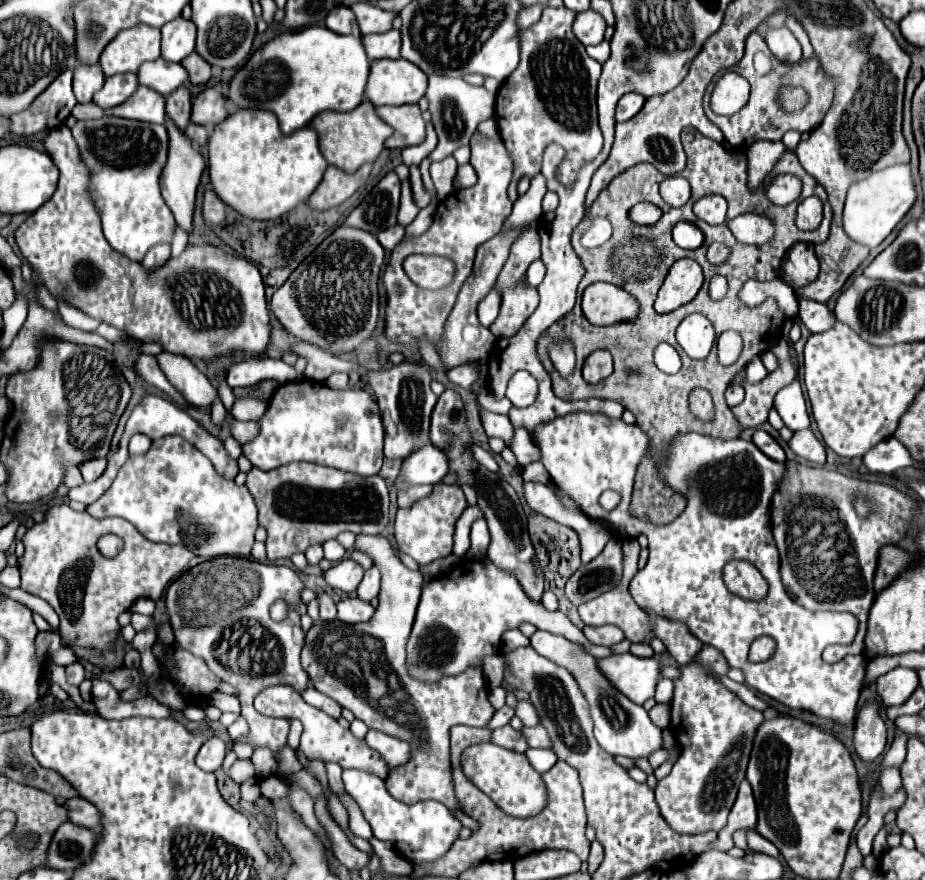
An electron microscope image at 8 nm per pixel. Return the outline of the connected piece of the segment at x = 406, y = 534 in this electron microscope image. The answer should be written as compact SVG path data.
M442 482L436 484L430 496L422 498L408 510L398 510L394 522L394 536L396 536L398 550L414 558L418 564L430 564L438 558L448 556L452 552L454 524L466 506L468 506L466 498L458 486L442 484Z

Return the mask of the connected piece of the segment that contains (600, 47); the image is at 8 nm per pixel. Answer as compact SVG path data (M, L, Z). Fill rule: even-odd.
M602 40L600 44L596 44L596 46L588 46L586 48L586 52L596 60L596 62L604 62L604 58L608 58L610 56L610 42L608 40Z

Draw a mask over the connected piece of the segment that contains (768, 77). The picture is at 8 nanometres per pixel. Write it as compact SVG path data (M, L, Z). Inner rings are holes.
M752 32L748 36L744 58L736 66L732 66L730 70L736 72L736 74L742 74L750 82L750 100L748 100L748 104L740 112L736 112L732 116L718 116L718 114L714 114L712 108L710 108L710 96L712 96L716 80L720 78L720 74L718 74L712 80L712 84L708 86L708 90L706 90L704 112L706 112L708 120L722 130L726 142L732 148L738 148L738 150L740 148L748 148L756 140L780 140L786 130L812 132L824 120L826 112L832 106L832 98L834 98L834 90L836 90L836 80L824 72L820 60L816 56L812 56L810 60L800 60L796 64L784 64L778 58L774 58L774 54L768 50L764 38L758 32ZM784 84L802 86L808 92L810 102L806 104L806 108L802 112L788 114L788 112L784 112L780 108L780 104L778 104L778 92L780 92L780 88Z

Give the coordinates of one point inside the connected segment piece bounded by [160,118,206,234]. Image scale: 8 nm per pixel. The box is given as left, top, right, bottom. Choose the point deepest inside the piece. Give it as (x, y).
(180, 182)

